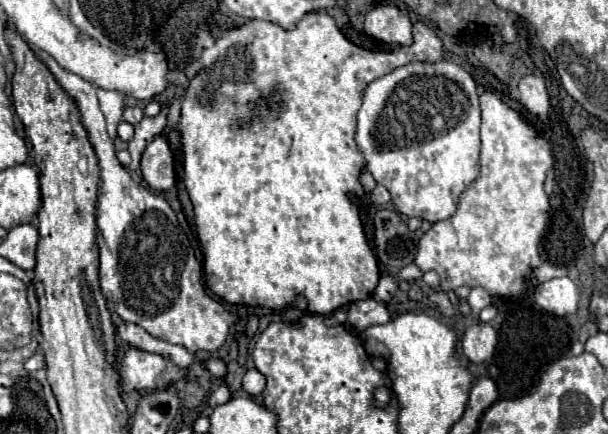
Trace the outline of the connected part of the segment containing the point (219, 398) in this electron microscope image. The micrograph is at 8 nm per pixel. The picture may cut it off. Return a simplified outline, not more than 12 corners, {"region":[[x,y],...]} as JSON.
{"region":[[226,385],[214,389],[208,397],[208,407],[226,403],[230,389]]}

